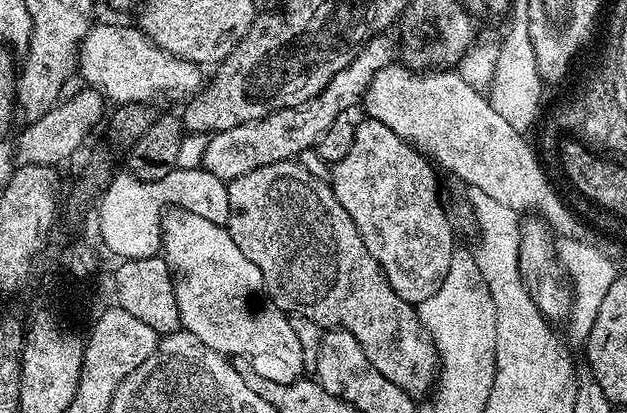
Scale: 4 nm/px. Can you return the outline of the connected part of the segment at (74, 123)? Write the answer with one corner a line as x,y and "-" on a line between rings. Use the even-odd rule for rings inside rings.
83,86
76,96
69,96
41,118
26,125
27,129
19,136
19,164
58,165
58,160
73,155
82,146
83,139
98,126
99,119
101,124
104,119
103,104
105,105
102,92
96,92
90,86

